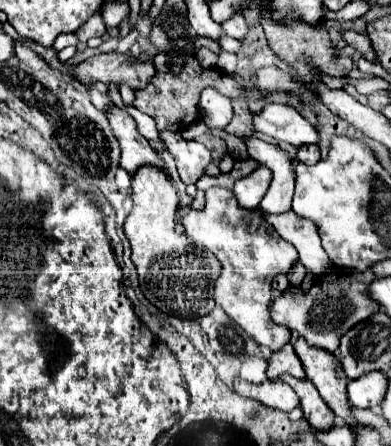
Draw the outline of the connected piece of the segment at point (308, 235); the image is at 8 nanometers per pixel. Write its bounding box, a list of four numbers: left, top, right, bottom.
[263,210,331,274]

